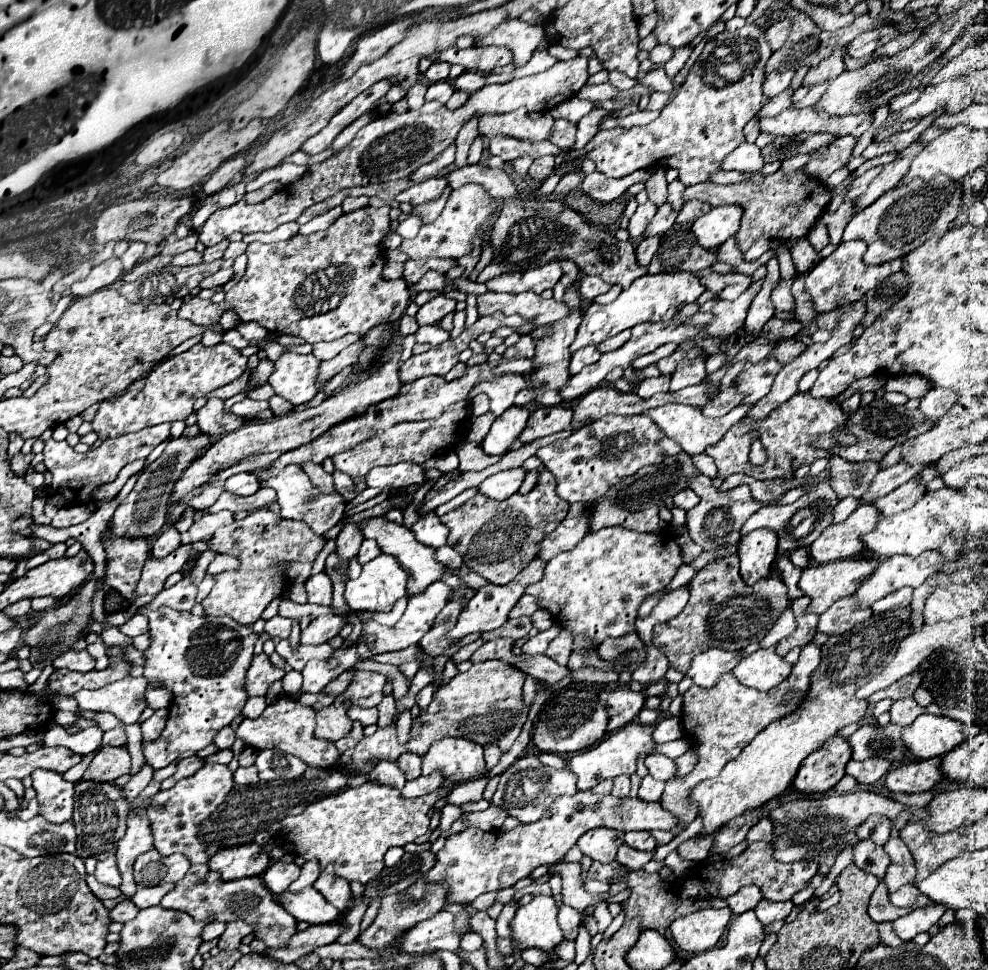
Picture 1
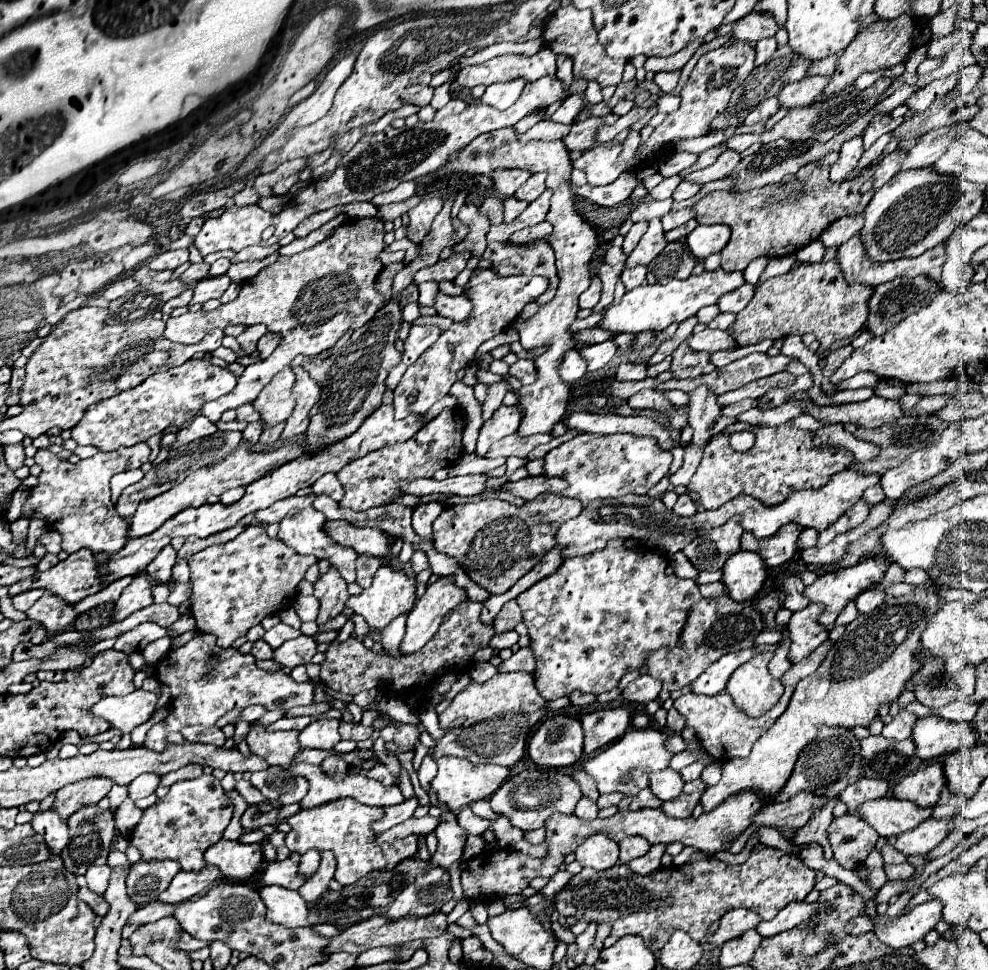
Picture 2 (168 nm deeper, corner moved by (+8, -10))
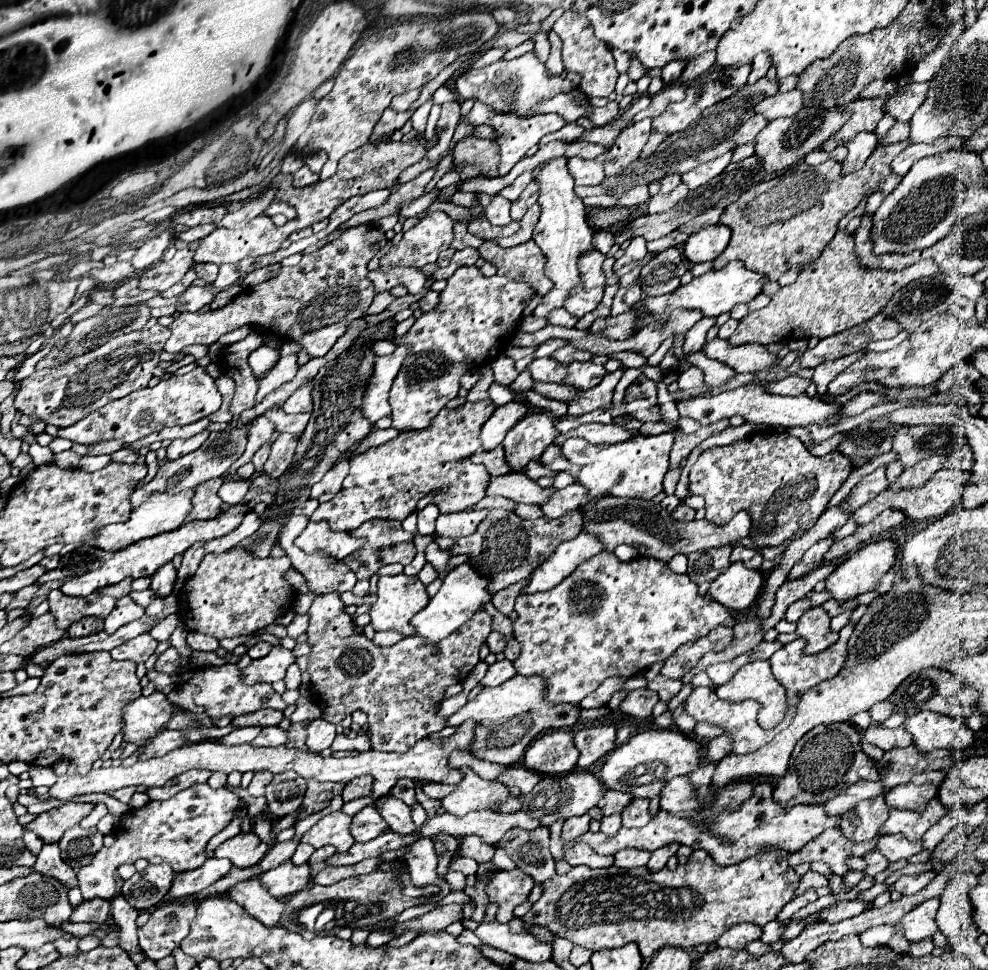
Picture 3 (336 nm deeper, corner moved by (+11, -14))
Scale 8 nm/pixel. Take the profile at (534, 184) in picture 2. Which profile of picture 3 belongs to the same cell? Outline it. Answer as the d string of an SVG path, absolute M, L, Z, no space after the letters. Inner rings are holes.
M534 180L534 182L530 182L530 184L526 186L526 190L512 202L512 220L520 220L520 218L526 214L526 210L528 210L532 204L536 204L538 194L540 194L540 184Z

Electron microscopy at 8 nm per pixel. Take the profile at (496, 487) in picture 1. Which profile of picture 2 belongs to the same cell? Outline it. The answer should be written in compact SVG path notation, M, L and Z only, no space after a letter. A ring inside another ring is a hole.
M527 476L523 480L517 482L507 482L501 490L509 492L513 496L523 498L525 502L533 500L535 496L543 494L543 492L551 492L551 494L559 494L563 488L567 488L567 484L563 484L563 480L559 478L547 478L547 476Z

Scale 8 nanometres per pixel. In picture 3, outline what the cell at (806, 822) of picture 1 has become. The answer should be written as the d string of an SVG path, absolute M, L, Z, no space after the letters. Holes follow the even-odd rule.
M934 798L924 812L910 812L910 810L892 810L890 818L884 822L880 834L904 834L908 840L920 840L924 832L936 824L948 810Z

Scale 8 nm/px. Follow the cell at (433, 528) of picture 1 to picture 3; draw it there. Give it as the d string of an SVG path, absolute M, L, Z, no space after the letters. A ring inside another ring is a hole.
M428 504L424 510L418 512L418 534L430 536L434 534L434 522L438 518L438 508L434 504Z

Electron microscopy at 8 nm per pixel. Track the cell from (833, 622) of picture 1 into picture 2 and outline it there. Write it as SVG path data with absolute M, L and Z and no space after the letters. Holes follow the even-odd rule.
M849 602L849 604L841 610L841 614L837 616L837 620L835 620L833 624L829 624L829 626L827 626L827 630L833 630L835 626L847 626L847 624L851 624L853 620L857 620L857 616L859 616L857 606L855 606L853 602Z

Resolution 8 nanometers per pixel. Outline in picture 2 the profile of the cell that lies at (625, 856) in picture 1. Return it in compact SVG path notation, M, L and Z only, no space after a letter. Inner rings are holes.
M653 844L645 856L627 862L627 866L629 866L631 872L643 876L643 874L649 874L649 872L659 868L659 860L661 860L663 854L665 854L665 846L663 844Z

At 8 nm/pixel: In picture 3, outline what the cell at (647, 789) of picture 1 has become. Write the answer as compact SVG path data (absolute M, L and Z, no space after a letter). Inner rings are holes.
M634 798L632 804L622 812L622 824L626 828L642 828L650 822L648 814L648 798Z

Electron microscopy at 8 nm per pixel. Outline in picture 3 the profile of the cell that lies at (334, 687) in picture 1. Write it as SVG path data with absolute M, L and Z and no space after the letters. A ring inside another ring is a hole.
M263 709L253 713L244 714L235 717L232 720L236 728L248 726L278 726L283 718L283 713L275 709Z

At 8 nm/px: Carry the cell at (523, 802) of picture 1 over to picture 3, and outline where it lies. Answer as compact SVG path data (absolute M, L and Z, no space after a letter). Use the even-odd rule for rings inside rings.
M570 772L564 776L544 776L540 786L532 794L526 796L524 810L528 810L530 816L540 818L542 826L550 826L552 822L566 820L570 816L586 814L590 808L594 808L600 802L600 798L606 792L604 784L600 784L600 780L590 772Z

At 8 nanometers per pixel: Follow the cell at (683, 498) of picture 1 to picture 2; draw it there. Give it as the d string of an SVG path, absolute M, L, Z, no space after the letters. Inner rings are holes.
M681 494L679 500L677 500L677 504L673 506L673 512L675 512L677 516L693 516L693 514L697 512L697 508L695 508L693 500L691 500L687 494Z

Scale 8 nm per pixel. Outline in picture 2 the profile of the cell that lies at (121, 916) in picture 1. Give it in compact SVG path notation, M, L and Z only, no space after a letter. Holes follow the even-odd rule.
M151 902L143 908L137 908L137 912L127 920L127 924L147 924L147 922L155 922L163 916L171 916L175 910L173 904L163 904L163 902Z

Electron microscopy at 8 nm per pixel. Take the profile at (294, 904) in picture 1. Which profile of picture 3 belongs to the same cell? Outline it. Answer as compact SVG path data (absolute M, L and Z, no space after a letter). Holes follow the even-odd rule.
M258 878L238 882L236 886L228 888L228 898L240 904L252 918L260 920L264 926L276 926L284 912L284 902L270 896L268 890L260 886Z

